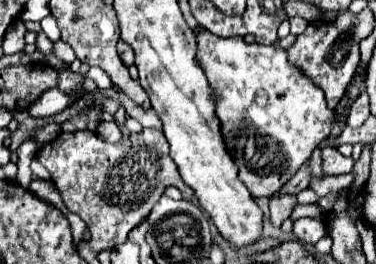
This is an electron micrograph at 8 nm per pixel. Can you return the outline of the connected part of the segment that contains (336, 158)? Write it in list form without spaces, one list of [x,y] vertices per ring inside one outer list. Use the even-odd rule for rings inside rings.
[[[323,148],[323,170],[327,176],[337,176],[353,170],[355,160],[343,156],[337,148]]]

